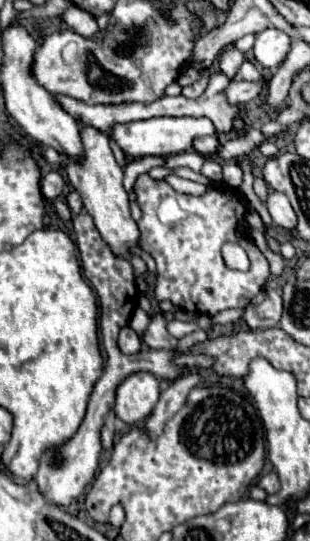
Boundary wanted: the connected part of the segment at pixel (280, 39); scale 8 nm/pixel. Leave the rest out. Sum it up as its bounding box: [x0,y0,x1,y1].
[255,28,291,68]

